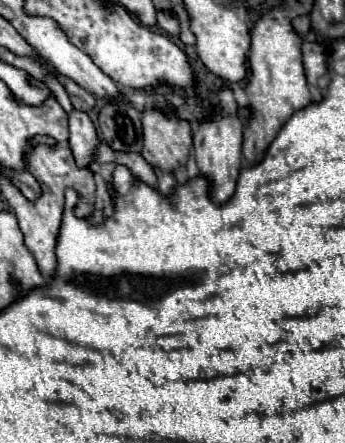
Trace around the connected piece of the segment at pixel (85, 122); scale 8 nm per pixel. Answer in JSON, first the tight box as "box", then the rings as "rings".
{"box":[69,108,99,166],"rings":[[[75,108],[69,114],[69,144],[73,150],[73,156],[77,160],[77,164],[89,166],[89,162],[93,160],[93,152],[99,144],[97,138],[97,130],[91,122],[91,116],[87,112],[77,112]]]}

